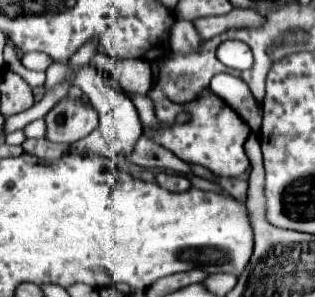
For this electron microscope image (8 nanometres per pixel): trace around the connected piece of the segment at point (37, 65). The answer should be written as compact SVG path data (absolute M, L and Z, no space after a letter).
M25 53L21 63L27 67L27 69L33 69L33 71L45 71L51 63L51 57L47 57L45 53Z

